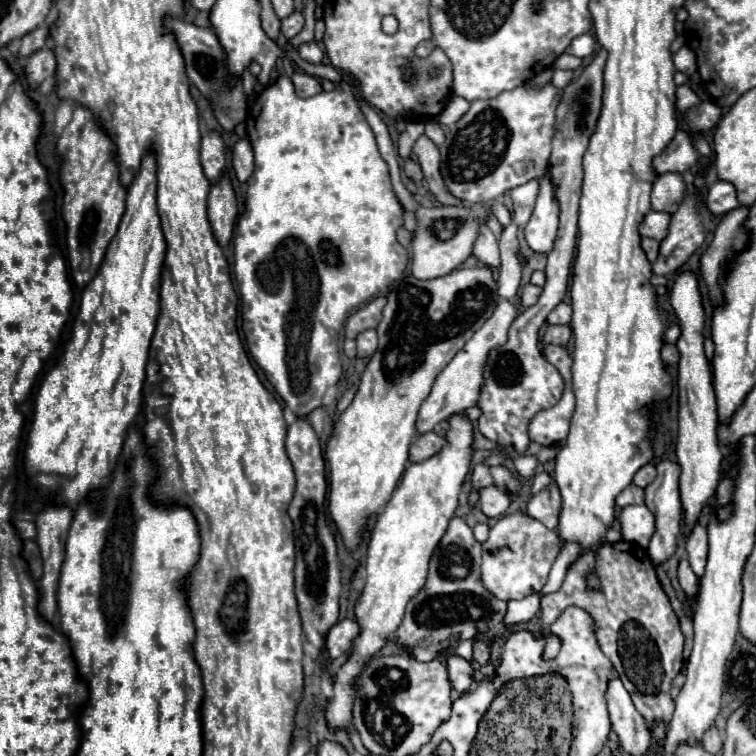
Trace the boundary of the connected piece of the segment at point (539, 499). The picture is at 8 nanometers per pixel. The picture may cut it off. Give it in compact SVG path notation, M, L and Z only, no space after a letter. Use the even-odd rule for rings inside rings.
M550 482L546 488L542 488L534 498L528 502L528 514L536 520L540 520L548 528L556 528L558 514L560 514L560 490L554 482Z

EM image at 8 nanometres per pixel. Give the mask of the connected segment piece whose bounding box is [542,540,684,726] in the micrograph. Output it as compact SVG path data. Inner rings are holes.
M622 540L622 542L616 542L616 544L604 544L598 554L588 552L588 554L580 556L580 560L576 560L570 566L562 588L558 592L548 594L548 596L542 598L542 622L544 624L556 622L556 618L568 606L578 606L578 608L584 608L586 612L592 614L592 618L596 622L598 644L600 644L602 652L612 660L618 678L622 680L624 688L630 692L632 702L634 702L636 710L644 716L644 720L648 724L662 722L662 724L668 726L670 720L672 720L672 714L674 714L674 700L670 698L670 684L678 676L678 672L682 670L684 636L680 632L680 624L678 624L678 618L676 618L676 614L670 606L670 600L664 594L664 590L662 590L662 586L656 578L654 564L646 556L646 552L638 544ZM588 572L596 572L600 576L602 592L586 588L584 576Z

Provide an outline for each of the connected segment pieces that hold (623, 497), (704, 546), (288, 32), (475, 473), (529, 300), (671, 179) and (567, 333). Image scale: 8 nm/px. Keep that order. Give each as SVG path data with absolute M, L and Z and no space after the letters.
M630 484L630 486L624 488L622 494L616 498L616 504L618 504L620 508L630 506L630 504L644 504L644 490L638 488L638 486L634 486L634 484Z
M696 524L696 528L686 540L686 552L688 552L688 560L694 574L702 576L705 572L706 556L708 556L708 536L706 536L704 526Z
M292 12L288 18L282 20L282 34L290 40L302 30L302 26L304 26L304 16L300 12Z
M484 462L476 464L476 466L474 466L474 470L472 470L472 492L470 492L470 496L468 496L468 502L470 502L470 506L472 506L472 508L478 504L480 490L482 490L482 488L486 488L486 486L490 486L490 484L492 484L490 466L488 466L488 464L484 464Z
M528 284L524 286L524 292L522 292L522 304L524 306L534 306L538 302L538 296L542 292L542 286L534 286L534 284Z
M668 172L658 176L652 188L652 208L660 212L674 214L676 208L680 206L680 200L684 200L686 194L686 184L682 174Z
M548 324L544 336L542 336L542 342L544 344L558 344L558 346L568 346L570 342L570 336L572 336L572 330L570 326L552 326Z

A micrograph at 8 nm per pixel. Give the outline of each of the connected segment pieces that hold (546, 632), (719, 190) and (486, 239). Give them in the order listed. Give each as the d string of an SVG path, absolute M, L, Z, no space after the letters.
M542 626L540 636L544 636L544 638L546 638L546 646L544 646L542 658L544 658L544 660L552 660L552 658L556 658L556 656L558 656L558 652L560 652L560 646L562 646L560 638L558 638L556 634L552 634L548 626Z
M718 180L710 186L708 190L708 196L706 196L706 206L712 214L716 216L722 216L734 208L738 208L738 198L736 198L736 188L734 184L730 182L724 182L724 180Z
M480 222L480 228L478 228L478 236L476 236L472 254L474 254L482 264L486 264L486 266L490 266L490 268L500 268L498 240L496 240L496 236L492 234L492 230L490 230L484 222Z

